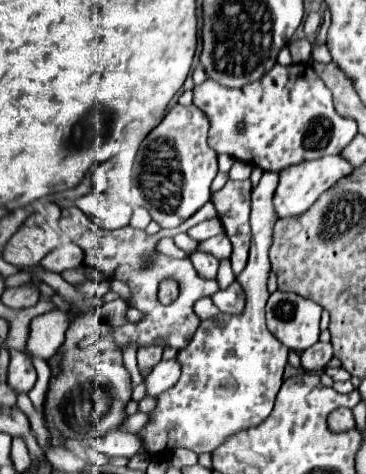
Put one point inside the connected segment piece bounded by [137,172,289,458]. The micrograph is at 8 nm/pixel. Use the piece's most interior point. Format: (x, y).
(231, 371)

